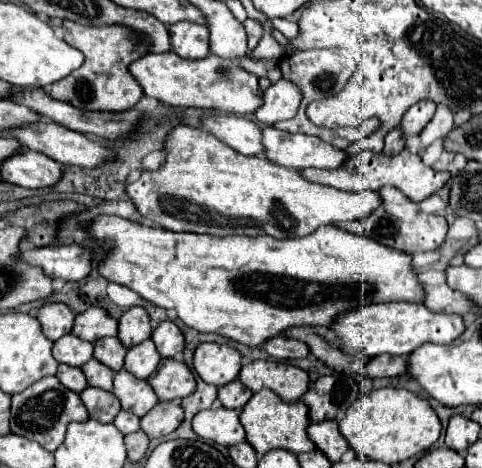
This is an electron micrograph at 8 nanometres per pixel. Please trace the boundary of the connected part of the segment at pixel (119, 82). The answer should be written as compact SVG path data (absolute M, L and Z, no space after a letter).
M64 20L62 24L64 40L78 48L86 60L84 64L74 70L64 80L54 82L48 88L48 94L56 100L68 102L80 110L88 112L124 112L138 104L138 100L144 96L144 90L134 80L134 76L128 72L128 66L138 60L140 56L150 52L148 42L134 30L112 24L112 26L80 26L76 22Z

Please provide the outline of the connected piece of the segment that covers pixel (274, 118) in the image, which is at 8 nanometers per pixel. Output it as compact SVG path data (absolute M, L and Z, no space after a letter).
M280 78L264 92L264 104L254 114L260 122L272 126L280 120L290 120L298 112L300 100L302 92L298 92L298 86L286 78Z

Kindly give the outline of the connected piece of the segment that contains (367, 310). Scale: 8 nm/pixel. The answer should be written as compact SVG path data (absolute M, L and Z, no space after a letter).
M386 302L386 304L370 304L362 306L354 312L342 314L332 326L336 336L342 340L346 348L362 352L370 358L380 354L392 356L408 356L418 346L426 342L434 344L450 344L458 336L462 336L464 320L456 314L436 314L430 312L424 304L414 302Z

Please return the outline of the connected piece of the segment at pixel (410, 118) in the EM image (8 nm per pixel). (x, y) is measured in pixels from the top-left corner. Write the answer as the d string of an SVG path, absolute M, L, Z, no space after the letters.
M420 100L418 104L414 104L406 116L402 118L402 132L406 138L414 136L414 134L420 134L422 128L430 122L430 118L434 116L434 110L436 110L436 104L432 100Z

